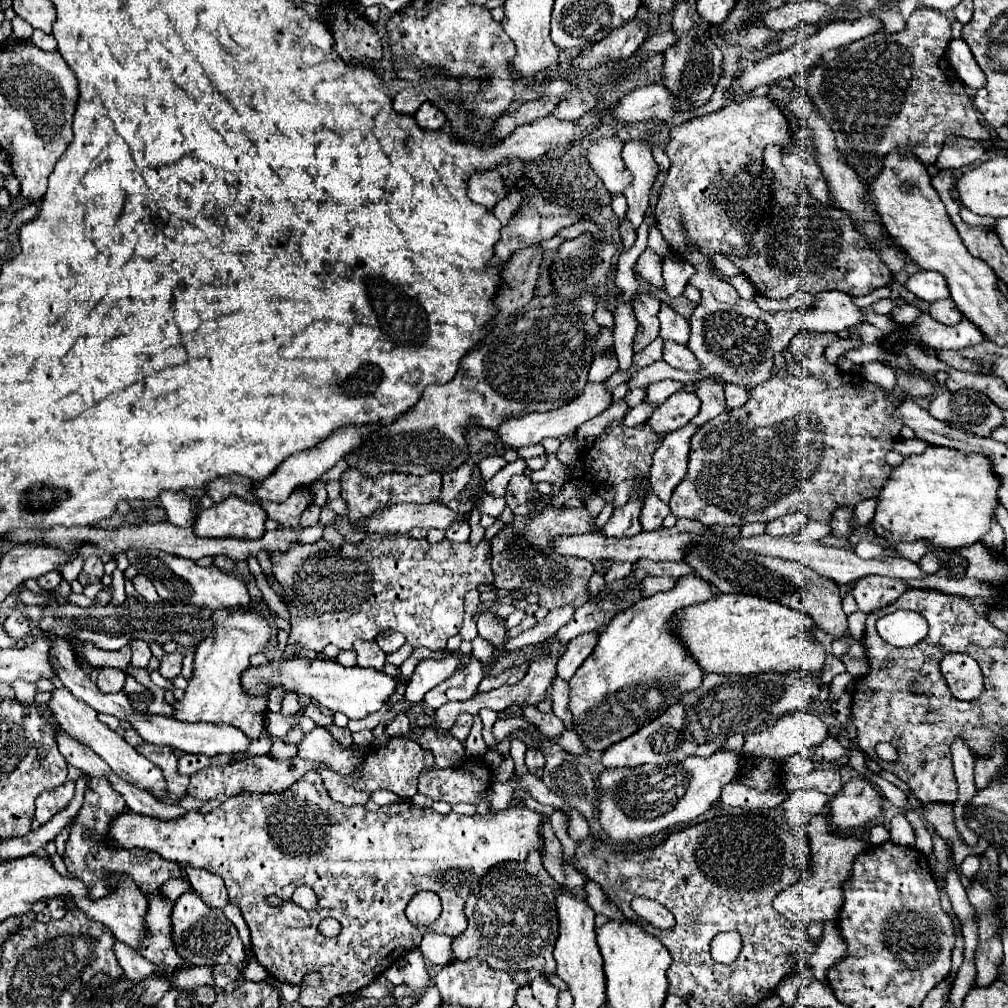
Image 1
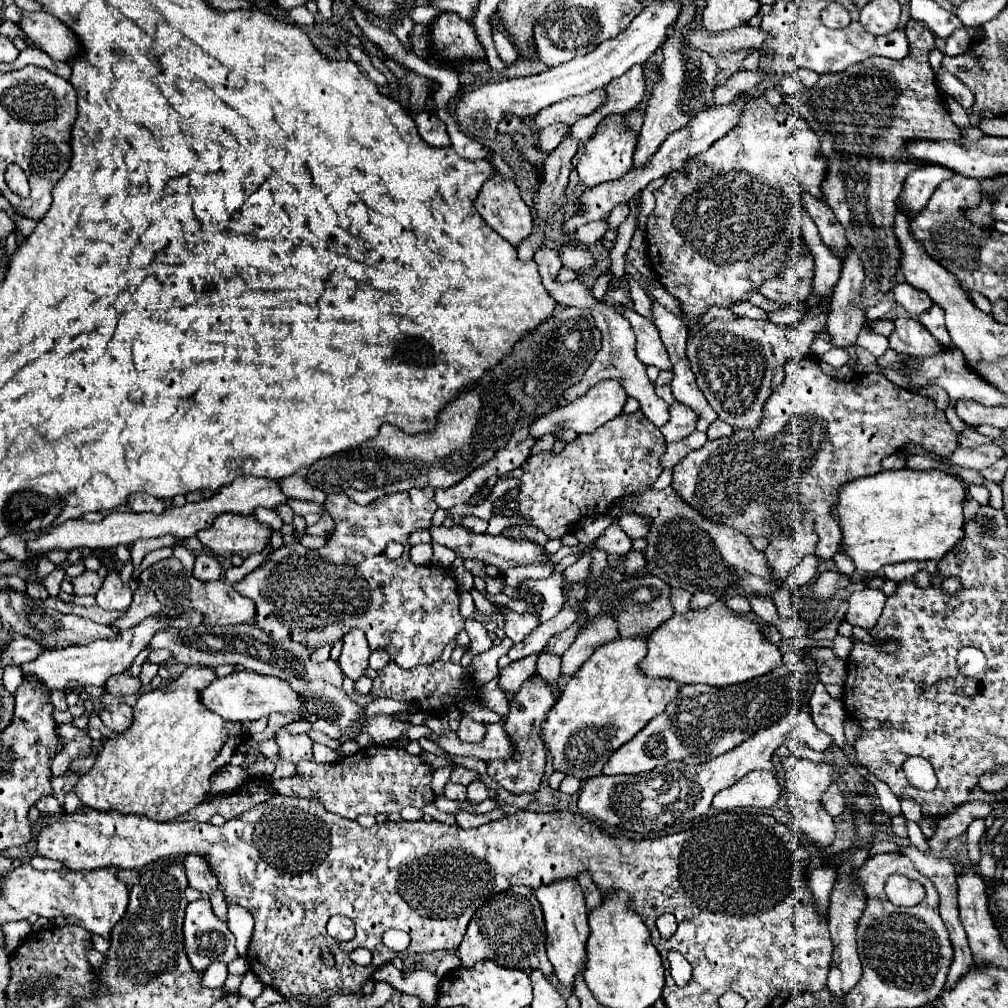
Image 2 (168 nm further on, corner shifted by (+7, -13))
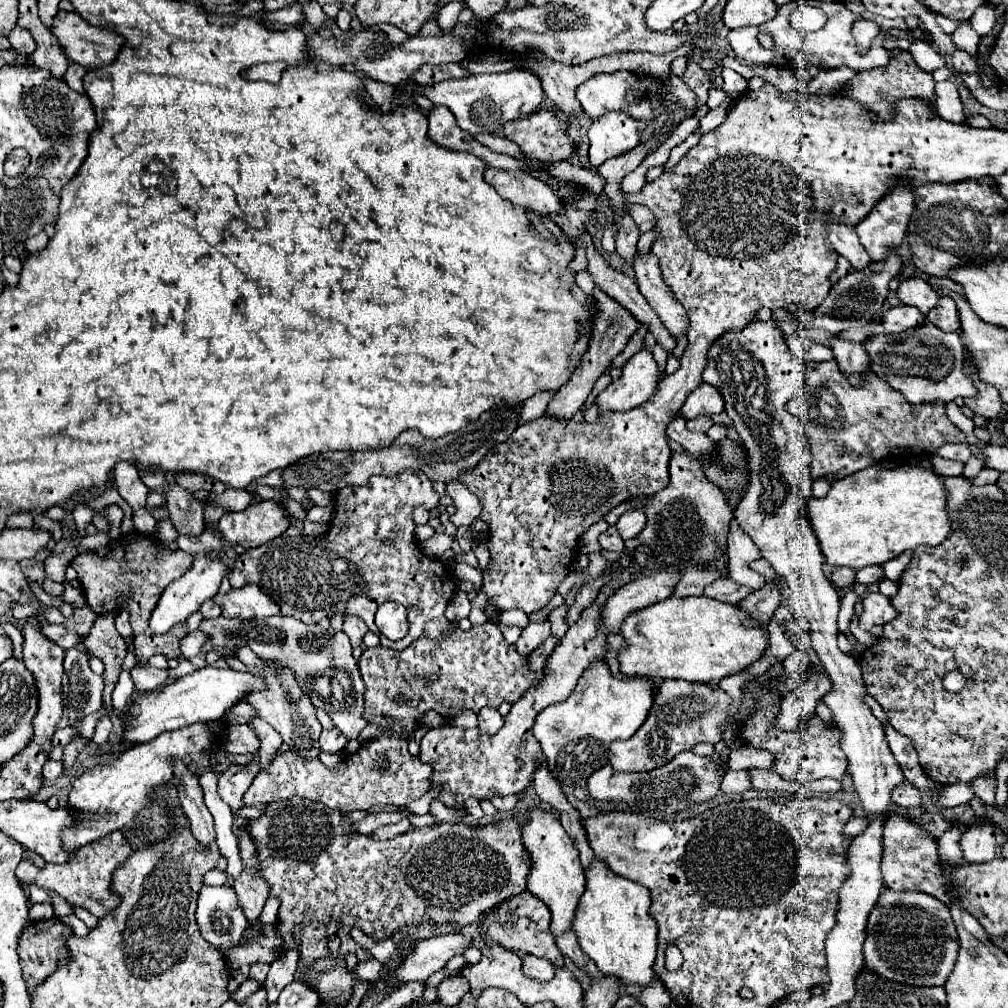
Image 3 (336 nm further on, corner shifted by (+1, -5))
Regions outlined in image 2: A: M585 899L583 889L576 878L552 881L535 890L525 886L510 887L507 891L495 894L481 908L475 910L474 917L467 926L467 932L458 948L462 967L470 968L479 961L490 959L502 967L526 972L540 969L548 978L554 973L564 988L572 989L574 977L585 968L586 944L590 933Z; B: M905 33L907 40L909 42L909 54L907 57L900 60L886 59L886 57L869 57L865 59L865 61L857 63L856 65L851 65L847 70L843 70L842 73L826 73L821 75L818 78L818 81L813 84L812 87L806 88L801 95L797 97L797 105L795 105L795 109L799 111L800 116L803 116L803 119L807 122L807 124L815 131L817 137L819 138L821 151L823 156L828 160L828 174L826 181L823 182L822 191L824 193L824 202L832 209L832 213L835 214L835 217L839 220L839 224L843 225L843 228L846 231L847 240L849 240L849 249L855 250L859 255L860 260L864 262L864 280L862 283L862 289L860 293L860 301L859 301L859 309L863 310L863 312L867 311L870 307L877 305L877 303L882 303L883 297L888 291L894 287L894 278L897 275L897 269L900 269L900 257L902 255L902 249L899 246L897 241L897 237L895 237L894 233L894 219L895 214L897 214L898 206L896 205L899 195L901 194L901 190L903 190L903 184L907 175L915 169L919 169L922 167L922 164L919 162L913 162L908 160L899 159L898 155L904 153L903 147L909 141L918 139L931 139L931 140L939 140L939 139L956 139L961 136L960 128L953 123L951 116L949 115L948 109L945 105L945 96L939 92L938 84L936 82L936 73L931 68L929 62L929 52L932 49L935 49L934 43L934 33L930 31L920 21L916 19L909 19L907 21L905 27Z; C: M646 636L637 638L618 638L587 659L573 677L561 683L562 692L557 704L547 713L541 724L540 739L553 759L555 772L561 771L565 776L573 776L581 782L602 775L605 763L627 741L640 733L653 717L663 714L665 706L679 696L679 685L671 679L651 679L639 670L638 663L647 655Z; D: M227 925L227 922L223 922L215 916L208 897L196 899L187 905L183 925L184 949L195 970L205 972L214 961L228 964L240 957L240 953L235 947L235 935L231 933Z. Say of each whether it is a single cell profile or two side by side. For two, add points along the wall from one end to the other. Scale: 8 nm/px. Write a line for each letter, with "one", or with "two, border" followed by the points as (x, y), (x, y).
A: two, border (533, 890), (532, 893), (540, 905), (544, 920), (545, 954), (554, 972)
B: one
C: one
D: one

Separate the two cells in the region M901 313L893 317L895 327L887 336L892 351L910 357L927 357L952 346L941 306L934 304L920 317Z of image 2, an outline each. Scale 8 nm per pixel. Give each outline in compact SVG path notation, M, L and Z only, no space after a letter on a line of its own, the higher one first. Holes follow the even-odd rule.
M934 304L931 309L919 317L921 324L927 328L927 331L933 335L941 346L952 346L952 342L947 330L946 322L944 321L944 310L941 306Z
M901 312L903 315L893 317L895 327L887 336L892 351L910 357L934 356L945 351L927 328L921 324L918 316Z

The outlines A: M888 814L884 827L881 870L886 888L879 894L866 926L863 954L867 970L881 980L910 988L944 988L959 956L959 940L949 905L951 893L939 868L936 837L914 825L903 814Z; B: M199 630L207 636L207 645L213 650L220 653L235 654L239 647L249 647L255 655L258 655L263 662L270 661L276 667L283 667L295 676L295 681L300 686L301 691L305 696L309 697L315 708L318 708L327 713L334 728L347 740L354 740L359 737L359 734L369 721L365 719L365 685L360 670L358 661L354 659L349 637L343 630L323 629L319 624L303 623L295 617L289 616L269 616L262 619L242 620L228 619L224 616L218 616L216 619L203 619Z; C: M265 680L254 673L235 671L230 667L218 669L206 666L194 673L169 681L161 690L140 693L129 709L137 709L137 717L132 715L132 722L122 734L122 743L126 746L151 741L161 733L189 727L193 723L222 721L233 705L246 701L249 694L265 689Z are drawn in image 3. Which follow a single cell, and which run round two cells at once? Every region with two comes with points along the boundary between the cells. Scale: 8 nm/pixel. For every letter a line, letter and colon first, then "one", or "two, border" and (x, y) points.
A: two, border (886, 888), (899, 891), (922, 891), (936, 896), (948, 905)
B: one
C: one

